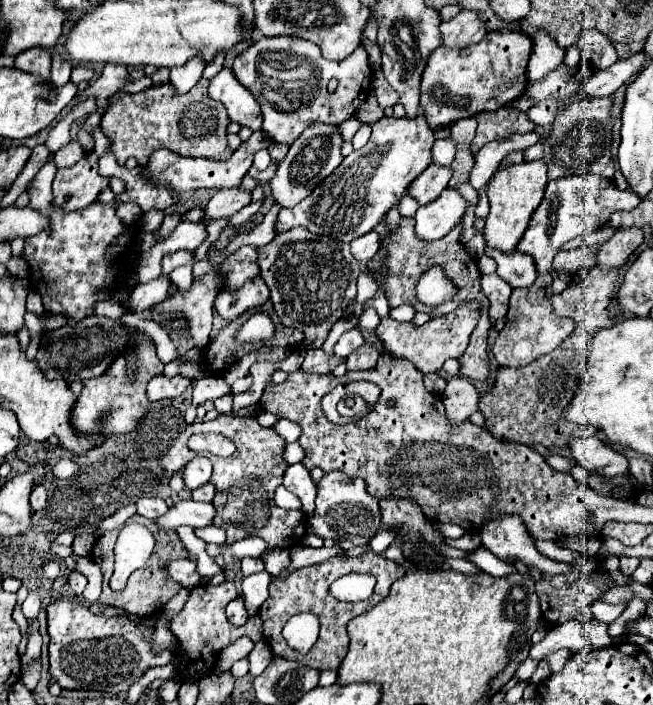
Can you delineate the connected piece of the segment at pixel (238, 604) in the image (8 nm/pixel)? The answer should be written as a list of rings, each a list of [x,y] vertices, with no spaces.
[[[236,597],[232,599],[228,605],[226,605],[226,615],[228,615],[228,621],[232,625],[244,625],[246,619],[248,619],[248,611],[244,607],[244,599],[242,597]]]

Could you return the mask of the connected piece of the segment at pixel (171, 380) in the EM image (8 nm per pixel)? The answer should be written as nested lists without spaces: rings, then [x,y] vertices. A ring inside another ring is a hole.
[[[156,375],[150,379],[148,383],[148,399],[150,401],[160,401],[160,399],[168,399],[168,397],[178,397],[182,395],[194,381],[190,377],[182,377],[182,375]]]

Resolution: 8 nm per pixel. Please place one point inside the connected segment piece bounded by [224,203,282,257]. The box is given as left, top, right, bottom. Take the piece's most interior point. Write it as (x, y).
(262, 234)

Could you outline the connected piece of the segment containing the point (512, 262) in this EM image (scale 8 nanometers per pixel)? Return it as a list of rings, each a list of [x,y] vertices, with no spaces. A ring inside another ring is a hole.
[[[492,249],[486,251],[498,263],[496,273],[512,287],[528,287],[536,279],[536,263],[528,253],[500,253]]]

